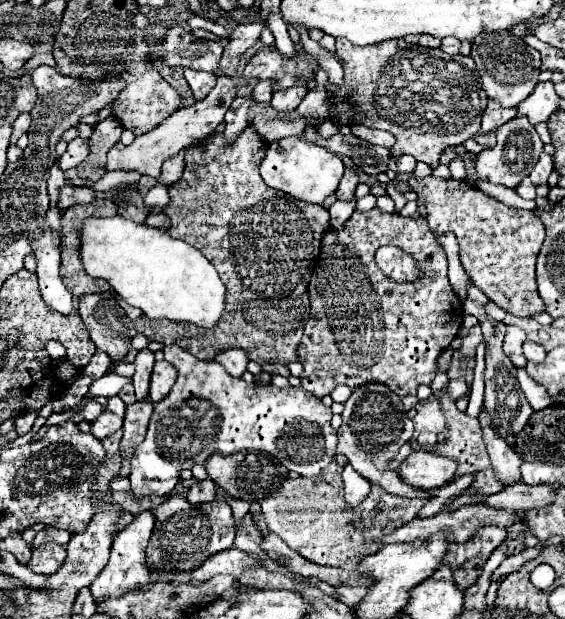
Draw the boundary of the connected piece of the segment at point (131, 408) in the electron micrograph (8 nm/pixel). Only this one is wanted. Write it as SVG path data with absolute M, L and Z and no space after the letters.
M142 399L142 401L130 403L126 407L124 437L120 443L120 451L122 451L120 475L130 475L130 459L134 455L138 443L142 443L146 437L146 427L148 427L150 415L152 415L152 401L150 399Z

